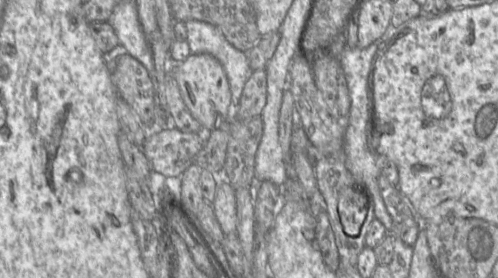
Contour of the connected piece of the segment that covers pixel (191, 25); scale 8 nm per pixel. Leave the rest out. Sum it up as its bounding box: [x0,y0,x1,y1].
[185,20,253,110]

